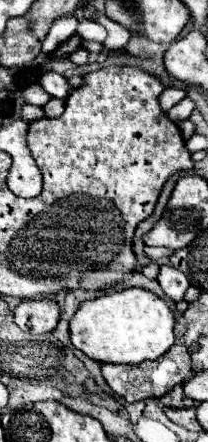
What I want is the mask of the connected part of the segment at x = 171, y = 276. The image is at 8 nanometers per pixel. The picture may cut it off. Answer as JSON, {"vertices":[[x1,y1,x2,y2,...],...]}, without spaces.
{"vertices":[[162,265,160,267,160,275,158,275,158,283,162,287,162,291,174,301,182,301,186,289,190,287,190,281,186,279,186,275,182,271,178,271,172,265]]}

